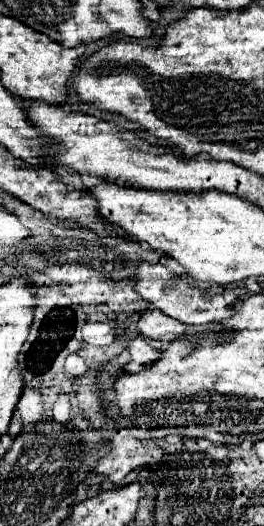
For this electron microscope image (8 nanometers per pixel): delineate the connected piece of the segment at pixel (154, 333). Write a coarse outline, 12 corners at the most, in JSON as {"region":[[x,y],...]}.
{"region":[[158,309],[140,313],[138,331],[148,339],[172,343],[190,327]]}

